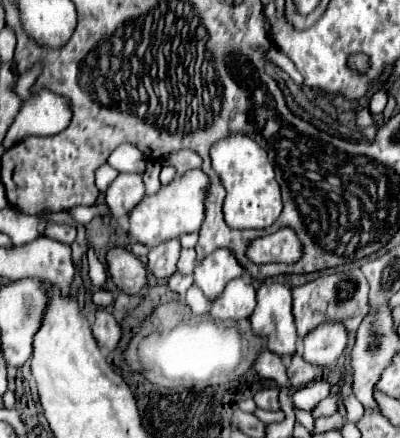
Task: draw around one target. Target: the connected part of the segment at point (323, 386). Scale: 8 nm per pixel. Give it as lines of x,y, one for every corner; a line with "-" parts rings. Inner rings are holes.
325,379
313,381
293,393
293,405
303,411
313,411
319,401
329,397
329,389
331,389
331,385

